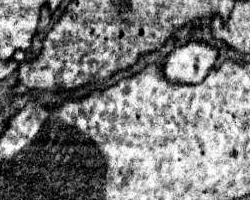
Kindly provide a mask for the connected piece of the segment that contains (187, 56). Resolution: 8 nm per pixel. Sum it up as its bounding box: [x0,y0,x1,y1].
[164,41,216,85]

